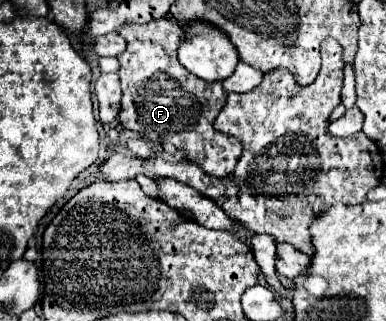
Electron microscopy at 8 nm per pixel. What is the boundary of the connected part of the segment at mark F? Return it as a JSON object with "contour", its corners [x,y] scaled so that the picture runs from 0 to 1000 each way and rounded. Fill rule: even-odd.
{"contour":[[[412,56],[386,75],[324,75],[303,93],[324,118],[329,156],[303,174],[313,243],[313,349],[319,399],[391,442],[443,442],[490,480],[490,505],[521,517],[536,542],[583,555],[619,505],[630,458],[604,424],[552,405],[552,374],[588,312],[588,287],[567,255],[531,262],[495,224],[479,224],[459,187],[459,137],[469,137],[469,87],[459,69]]]}

